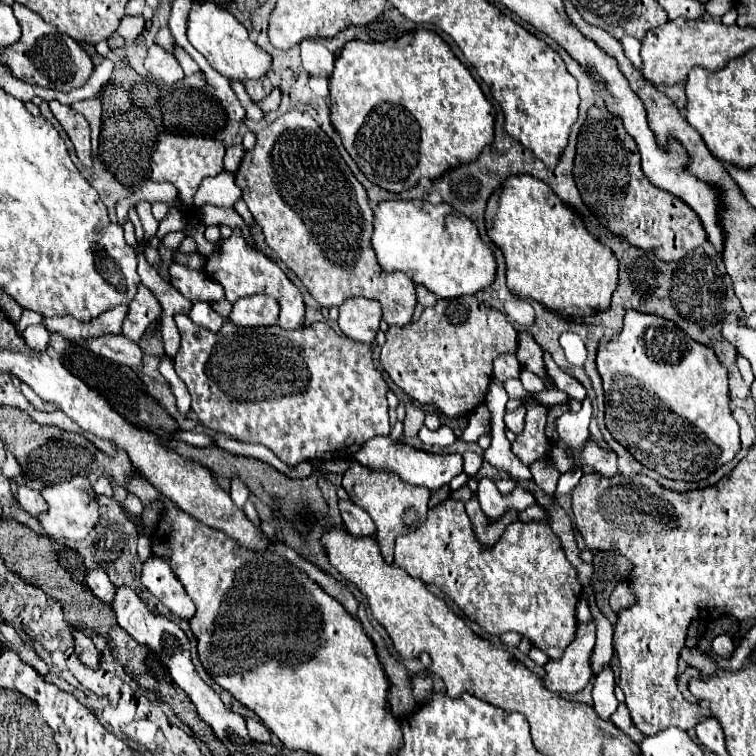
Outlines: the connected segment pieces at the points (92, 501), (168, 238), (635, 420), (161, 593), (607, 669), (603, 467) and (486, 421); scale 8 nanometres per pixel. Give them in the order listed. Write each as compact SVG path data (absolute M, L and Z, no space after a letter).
M71 477L61 483L53 483L41 489L41 497L47 503L47 513L41 513L39 525L43 533L51 539L73 539L81 541L85 539L93 527L99 521L99 509L97 509L97 495L93 491L93 485L89 483L87 477Z
M175 231L175 233L169 233L169 235L165 235L163 237L163 245L167 247L167 249L171 249L171 251L177 251L177 247L179 247L179 243L185 239L185 233L183 231Z
M629 309L621 333L611 341L599 343L595 361L605 393L605 425L613 439L643 467L667 479L703 481L739 453L739 425L729 409L727 369L719 363L713 349L689 339L673 321Z
M151 557L143 563L141 583L175 617L179 617L179 619L191 619L193 617L195 603L189 599L189 595L185 593L185 589L179 583L179 579L175 579L171 567L163 559Z
M605 663L601 671L595 675L595 683L593 683L593 709L601 719L609 719L617 709L613 685L615 685L613 669L609 663Z
M587 441L581 451L581 457L583 457L583 465L595 467L595 471L605 477L613 477L617 473L617 457L609 449L601 449L595 443Z
M481 403L481 407L477 407L477 411L473 411L473 415L469 417L469 423L461 433L461 439L465 443L471 443L471 441L477 441L487 431L491 431L491 417L485 403Z

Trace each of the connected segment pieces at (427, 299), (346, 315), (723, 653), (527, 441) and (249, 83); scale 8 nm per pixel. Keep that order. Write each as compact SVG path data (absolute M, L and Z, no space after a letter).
M417 285L417 303L423 307L433 307L437 303L437 295L433 295L431 291L427 291L425 287Z
M353 297L339 307L339 329L353 341L371 345L381 323L381 305L373 299Z
M719 635L719 637L713 639L713 651L715 651L719 657L729 659L729 657L733 655L733 651L735 651L735 645L733 645L733 641L731 641L729 635Z
M527 405L525 409L525 429L513 441L513 453L521 459L521 463L531 465L533 461L549 455L551 443L545 437L545 405Z
M269 77L247 79L247 81L243 81L243 85L245 85L245 89L247 89L247 93L249 93L249 97L251 97L253 101L259 101L259 99L267 97L267 95L271 93L271 89L273 89Z

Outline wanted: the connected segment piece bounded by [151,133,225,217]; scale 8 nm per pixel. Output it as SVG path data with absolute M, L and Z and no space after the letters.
M163 133L155 145L153 157L151 157L151 179L153 181L169 181L177 187L179 197L187 205L185 213L195 217L195 211L191 207L191 197L195 195L199 183L205 177L219 175L223 171L223 155L225 147L215 141L215 139L205 139L205 137L183 137L183 135L173 135L173 133Z

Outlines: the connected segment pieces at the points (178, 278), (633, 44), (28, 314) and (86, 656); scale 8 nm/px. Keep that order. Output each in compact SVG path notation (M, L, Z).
M171 263L167 271L169 271L169 277L171 277L171 285L183 297L187 297L191 303L203 301L203 297L211 297L213 301L219 299L221 285L213 283L213 279L203 275L203 271L189 269L189 267L179 265L179 263Z
M625 37L625 39L621 39L621 45L623 45L625 55L627 55L627 57L631 59L631 63L635 65L635 69L641 69L641 57L639 57L641 41L639 41L639 39L633 39L633 37Z
M23 311L21 319L15 323L15 329L19 333L23 333L29 325L41 325L41 315L39 313L33 313L33 311Z
M75 629L73 633L73 643L75 643L75 653L79 655L79 659L87 665L97 669L99 667L99 649L93 645L93 641L79 629Z

